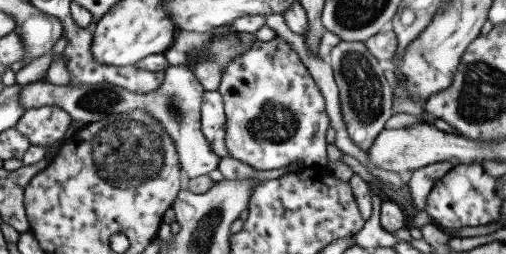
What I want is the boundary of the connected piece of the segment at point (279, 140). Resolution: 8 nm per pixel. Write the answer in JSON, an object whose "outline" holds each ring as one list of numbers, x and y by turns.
{"outline":[[275,35,269,41,252,42,243,54,237,55,223,67,216,90,223,101,224,147,228,157,236,158,254,171,271,171,302,162,306,173,327,163,325,135,329,125,324,112,324,99,296,52,282,38]]}

